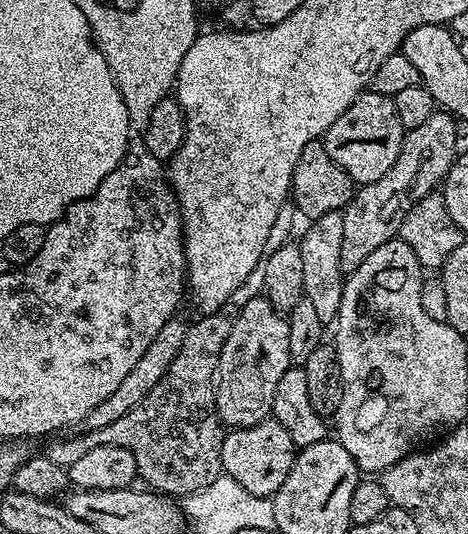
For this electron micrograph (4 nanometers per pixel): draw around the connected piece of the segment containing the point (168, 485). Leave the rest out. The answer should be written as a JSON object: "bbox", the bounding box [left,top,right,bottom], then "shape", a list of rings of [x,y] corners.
{"bbox":[45,310,233,498],"shape":[[[220,310],[208,312],[198,318],[200,320],[196,324],[192,323],[188,327],[185,342],[181,350],[177,350],[173,366],[165,370],[165,378],[161,378],[161,382],[157,382],[157,386],[153,386],[153,390],[149,390],[149,394],[145,394],[145,398],[141,398],[141,402],[137,402],[137,406],[133,406],[129,414],[117,418],[117,422],[112,422],[109,426],[101,426],[101,430],[80,431],[79,436],[67,436],[64,440],[52,439],[52,444],[45,448],[49,462],[57,462],[57,466],[66,469],[96,446],[121,446],[133,454],[133,462],[137,462],[139,471],[138,479],[144,480],[142,483],[148,489],[172,498],[186,498],[207,489],[223,472],[221,446],[225,428],[215,409],[215,381],[219,375],[221,350],[225,346],[225,338],[229,338],[233,316],[230,311],[227,313],[227,310]]]}

